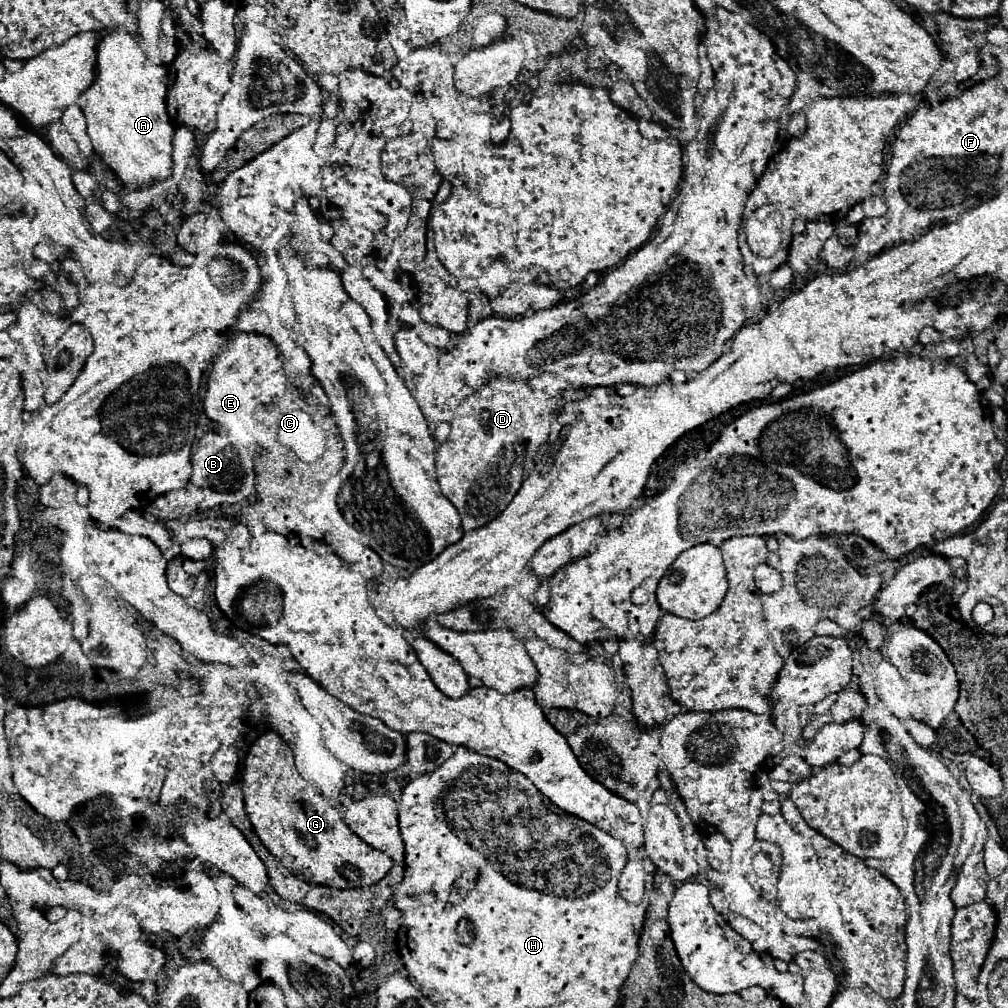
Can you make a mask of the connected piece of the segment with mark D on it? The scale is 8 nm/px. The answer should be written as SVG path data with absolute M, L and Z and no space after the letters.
M512 378L488 380L478 392L466 396L458 404L452 420L452 434L446 442L438 446L436 470L442 494L454 504L454 508L458 508L464 532L488 524L498 514L502 514L502 510L510 504L512 496L522 484L522 470L526 460L536 454L536 450L546 442L550 434L550 422L552 422L550 402L538 400L524 380Z

